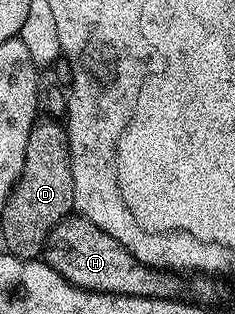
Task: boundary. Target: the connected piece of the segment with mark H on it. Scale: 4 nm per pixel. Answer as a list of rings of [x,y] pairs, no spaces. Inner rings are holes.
[[[72,215],[57,226],[51,234],[60,245],[47,242],[44,251],[46,264],[52,266],[56,272],[64,271],[64,278],[73,285],[79,285],[82,289],[94,289],[97,293],[117,293],[125,297],[170,297],[170,281],[165,272],[145,265],[138,269],[128,255],[124,255],[126,248],[112,239],[96,223],[86,220],[81,215]],[[64,249],[72,249],[64,255]]]

